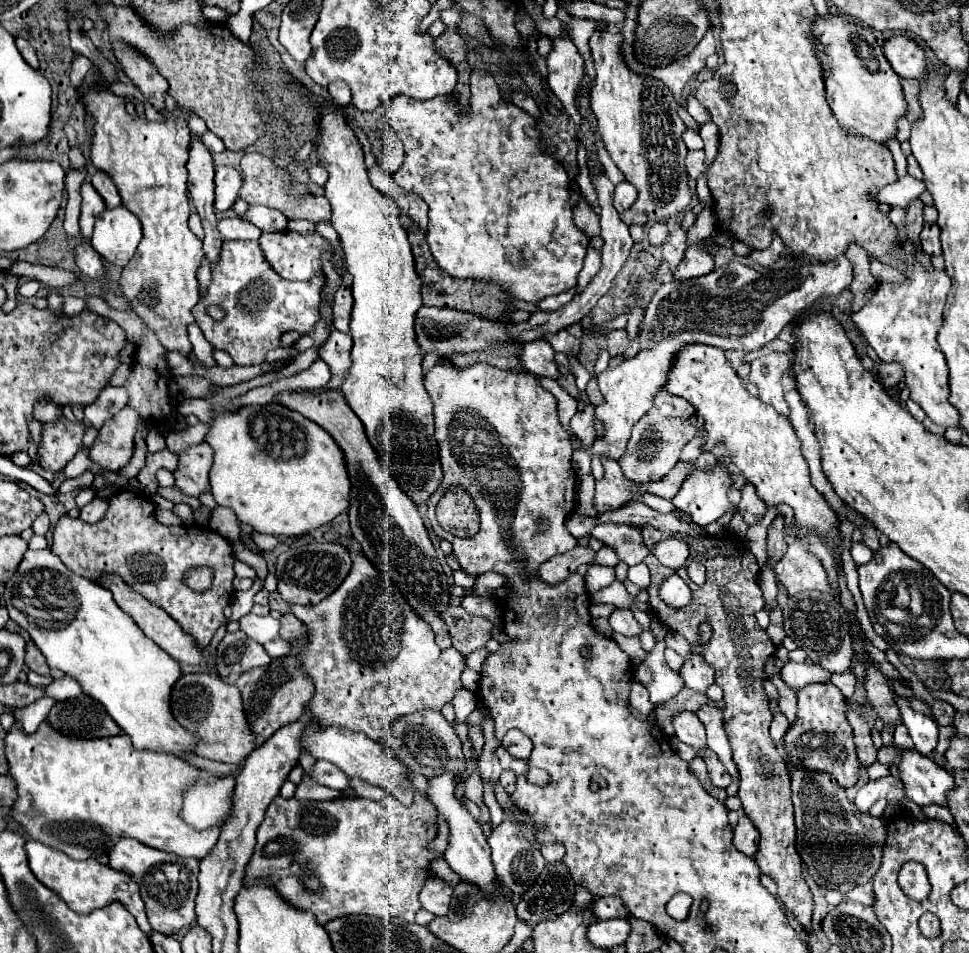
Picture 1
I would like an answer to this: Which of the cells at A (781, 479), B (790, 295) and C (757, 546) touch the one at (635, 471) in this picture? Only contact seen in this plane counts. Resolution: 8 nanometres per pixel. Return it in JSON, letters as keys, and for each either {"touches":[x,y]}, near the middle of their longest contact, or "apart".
{"A":{"touches":[684,399]},"B":{"touches":[637,421]},"C":"apart"}

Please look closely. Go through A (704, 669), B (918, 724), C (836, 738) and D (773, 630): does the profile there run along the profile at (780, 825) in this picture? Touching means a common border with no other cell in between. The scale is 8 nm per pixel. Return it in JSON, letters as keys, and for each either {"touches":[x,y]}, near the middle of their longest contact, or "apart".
{"A":{"touches":[710,663]},"B":"apart","C":{"touches":[784,760]},"D":{"touches":[770,638]}}

